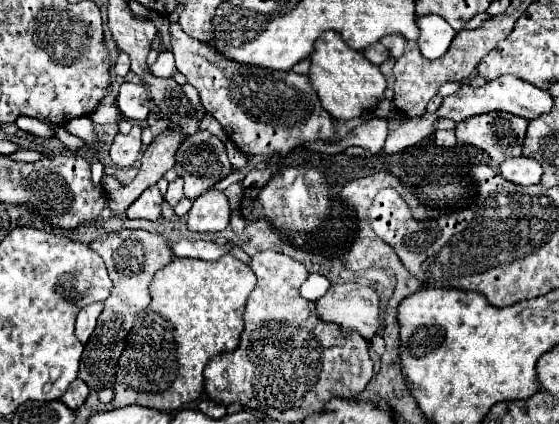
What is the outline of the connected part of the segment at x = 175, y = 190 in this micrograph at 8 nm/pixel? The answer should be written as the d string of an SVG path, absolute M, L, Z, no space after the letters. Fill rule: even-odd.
M178 176L178 178L174 178L174 180L170 182L170 186L168 186L166 202L168 202L170 206L176 206L182 198L184 198L184 194L182 194L182 178Z

